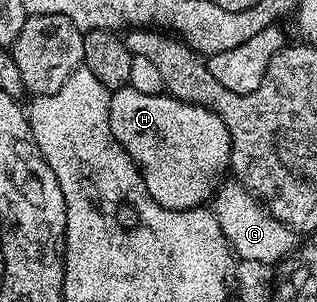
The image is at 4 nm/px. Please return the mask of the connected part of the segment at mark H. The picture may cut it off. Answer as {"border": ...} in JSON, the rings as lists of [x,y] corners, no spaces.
{"border":[[[121,86],[110,96],[110,127],[112,136],[132,156],[138,166],[146,191],[169,210],[196,210],[205,207],[211,201],[215,191],[227,177],[230,168],[230,130],[220,120],[216,112],[206,106],[192,102],[182,102],[171,94],[149,94],[136,92],[131,86]]]}

